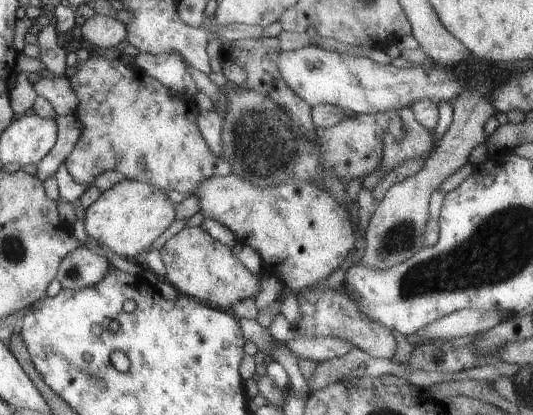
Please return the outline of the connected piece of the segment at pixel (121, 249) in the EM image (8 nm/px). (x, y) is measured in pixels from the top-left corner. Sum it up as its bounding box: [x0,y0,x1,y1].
[81,178,175,261]

